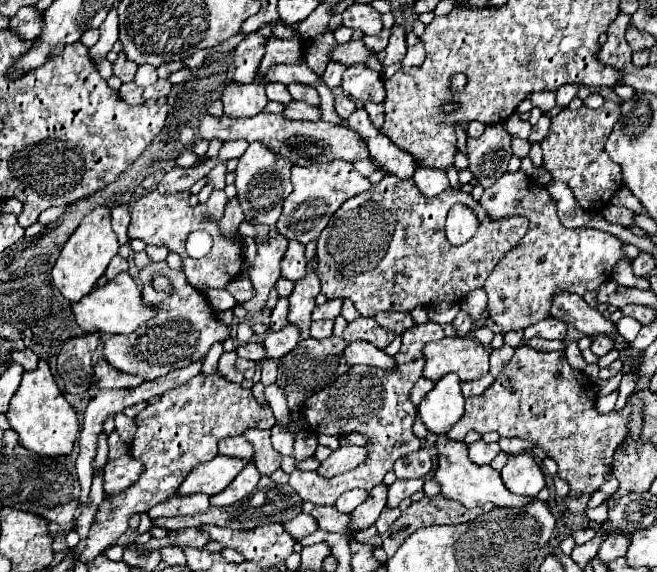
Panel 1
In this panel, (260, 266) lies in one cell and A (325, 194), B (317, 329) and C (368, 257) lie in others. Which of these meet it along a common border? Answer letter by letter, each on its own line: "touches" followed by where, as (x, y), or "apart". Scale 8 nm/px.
A: touches (284, 236)
B: apart
C: apart

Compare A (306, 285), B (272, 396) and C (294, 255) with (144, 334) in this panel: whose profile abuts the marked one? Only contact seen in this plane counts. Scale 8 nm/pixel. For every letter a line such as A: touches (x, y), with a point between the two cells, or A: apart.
A: apart
B: apart
C: apart

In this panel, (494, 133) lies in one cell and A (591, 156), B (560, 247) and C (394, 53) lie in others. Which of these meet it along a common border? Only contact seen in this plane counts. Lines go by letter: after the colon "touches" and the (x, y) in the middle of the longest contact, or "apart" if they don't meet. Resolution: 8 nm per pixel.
A: apart
B: touches (496, 181)
C: apart

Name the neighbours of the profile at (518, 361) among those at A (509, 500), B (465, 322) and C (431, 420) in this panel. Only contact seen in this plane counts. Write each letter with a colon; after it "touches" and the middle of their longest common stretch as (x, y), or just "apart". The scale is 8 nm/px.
A: touches (453, 440)
B: apart
C: touches (460, 419)

